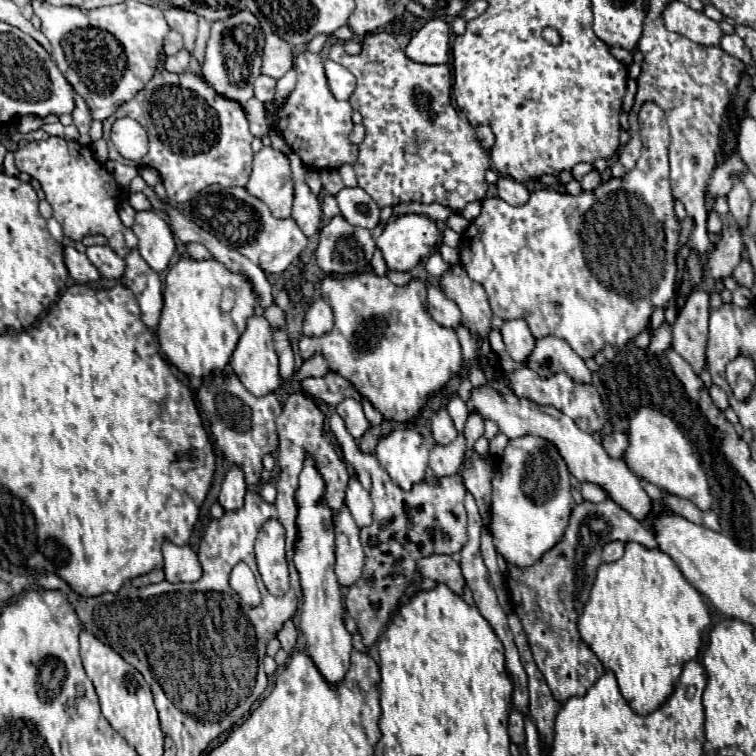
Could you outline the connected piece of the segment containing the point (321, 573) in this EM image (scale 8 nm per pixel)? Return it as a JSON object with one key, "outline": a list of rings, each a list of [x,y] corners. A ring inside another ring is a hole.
{"outline":[[[311,458],[305,460],[305,468],[299,476],[297,490],[297,544],[295,544],[295,566],[301,576],[303,606],[301,606],[301,634],[307,642],[307,654],[315,662],[317,670],[329,684],[339,684],[349,672],[349,658],[353,652],[351,634],[343,624],[343,604],[339,584],[333,572],[335,566],[335,536],[333,536],[333,512],[323,504],[323,478],[317,472]]]}

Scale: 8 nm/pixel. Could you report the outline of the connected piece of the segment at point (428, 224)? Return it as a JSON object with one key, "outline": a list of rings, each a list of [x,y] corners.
{"outline":[[[405,214],[377,236],[377,246],[383,252],[387,268],[409,272],[423,256],[435,252],[439,236],[441,232],[429,216]]]}

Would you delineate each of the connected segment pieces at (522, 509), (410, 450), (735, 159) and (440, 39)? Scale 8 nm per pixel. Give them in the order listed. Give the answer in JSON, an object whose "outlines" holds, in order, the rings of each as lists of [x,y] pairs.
{"outlines":[[[[521,436],[509,440],[493,476],[489,522],[495,548],[509,564],[521,568],[531,566],[561,540],[569,524],[573,502],[569,492],[569,476],[571,474],[565,466],[565,460],[551,442],[539,436]]],[[[399,428],[377,444],[377,460],[403,490],[425,480],[429,448],[415,428]]],[[[737,154],[731,156],[725,164],[717,166],[715,172],[711,174],[711,178],[709,178],[709,182],[707,182],[707,188],[705,188],[705,208],[707,208],[707,210],[713,208],[713,204],[715,204],[715,200],[717,200],[719,196],[727,196],[727,194],[729,194],[729,190],[731,190],[731,186],[733,186],[733,178],[731,178],[733,172],[737,172],[741,178],[743,178],[745,172],[747,172],[743,160],[741,160]]],[[[429,20],[409,42],[405,54],[421,64],[447,64],[451,28],[445,20]]]]}

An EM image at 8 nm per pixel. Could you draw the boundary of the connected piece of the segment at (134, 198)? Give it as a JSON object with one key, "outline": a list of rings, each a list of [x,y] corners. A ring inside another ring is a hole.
{"outline":[[[133,192],[129,194],[129,204],[135,208],[135,210],[151,210],[151,202],[149,198],[143,194],[143,192]]]}

